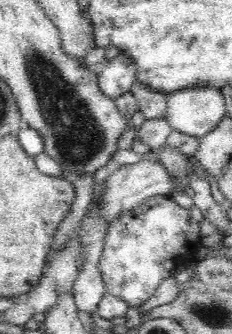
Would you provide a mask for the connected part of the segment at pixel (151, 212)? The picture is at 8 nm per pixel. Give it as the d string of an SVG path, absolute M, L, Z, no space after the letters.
M152 196L142 205L122 213L109 225L99 261L99 270L103 277L106 294L122 299L130 308L144 305L157 292L157 288L173 275L173 270L190 266L195 261L195 254L201 247L199 223L194 221L189 209L182 208L167 196Z

